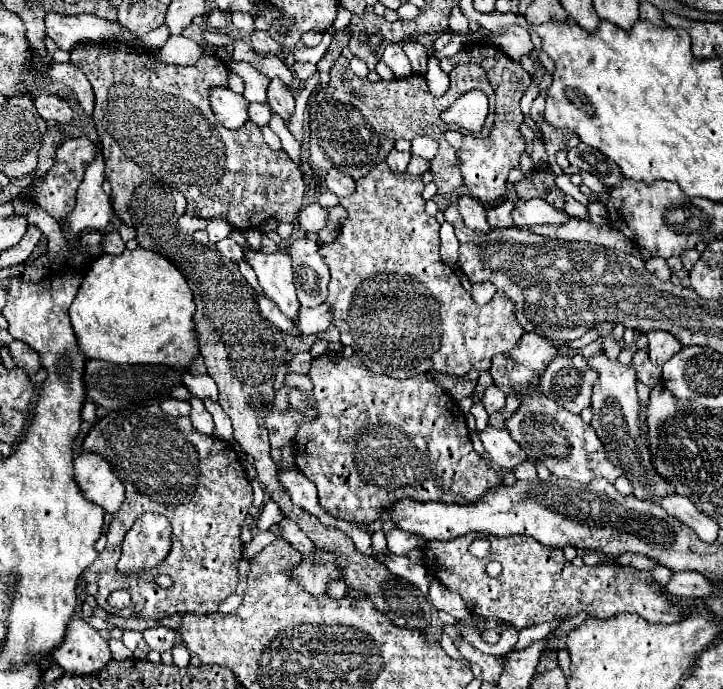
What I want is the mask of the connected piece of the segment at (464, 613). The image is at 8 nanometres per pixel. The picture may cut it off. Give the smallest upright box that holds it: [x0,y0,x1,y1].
[430,580,472,620]

